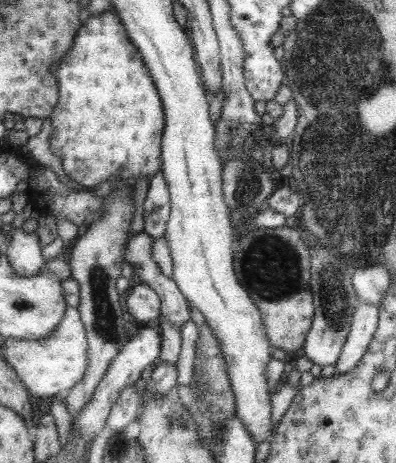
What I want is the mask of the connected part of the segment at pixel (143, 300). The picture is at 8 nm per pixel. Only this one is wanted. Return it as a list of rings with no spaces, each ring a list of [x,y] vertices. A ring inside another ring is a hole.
[[[139,283],[125,295],[125,308],[139,323],[145,325],[162,315],[163,302],[154,288]]]

